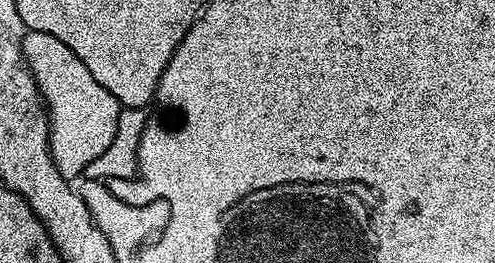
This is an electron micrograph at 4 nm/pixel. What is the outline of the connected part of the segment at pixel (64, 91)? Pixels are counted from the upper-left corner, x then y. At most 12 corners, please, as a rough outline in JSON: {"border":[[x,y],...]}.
{"border":[[58,36],[22,52],[63,178],[110,147],[120,101]]}

